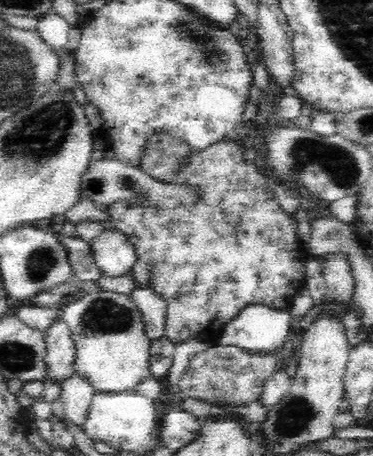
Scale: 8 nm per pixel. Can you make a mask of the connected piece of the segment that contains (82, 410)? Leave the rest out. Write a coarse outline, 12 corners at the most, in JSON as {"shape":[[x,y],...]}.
{"shape":[[78,375],[59,399],[66,421],[85,431],[96,391]]}

